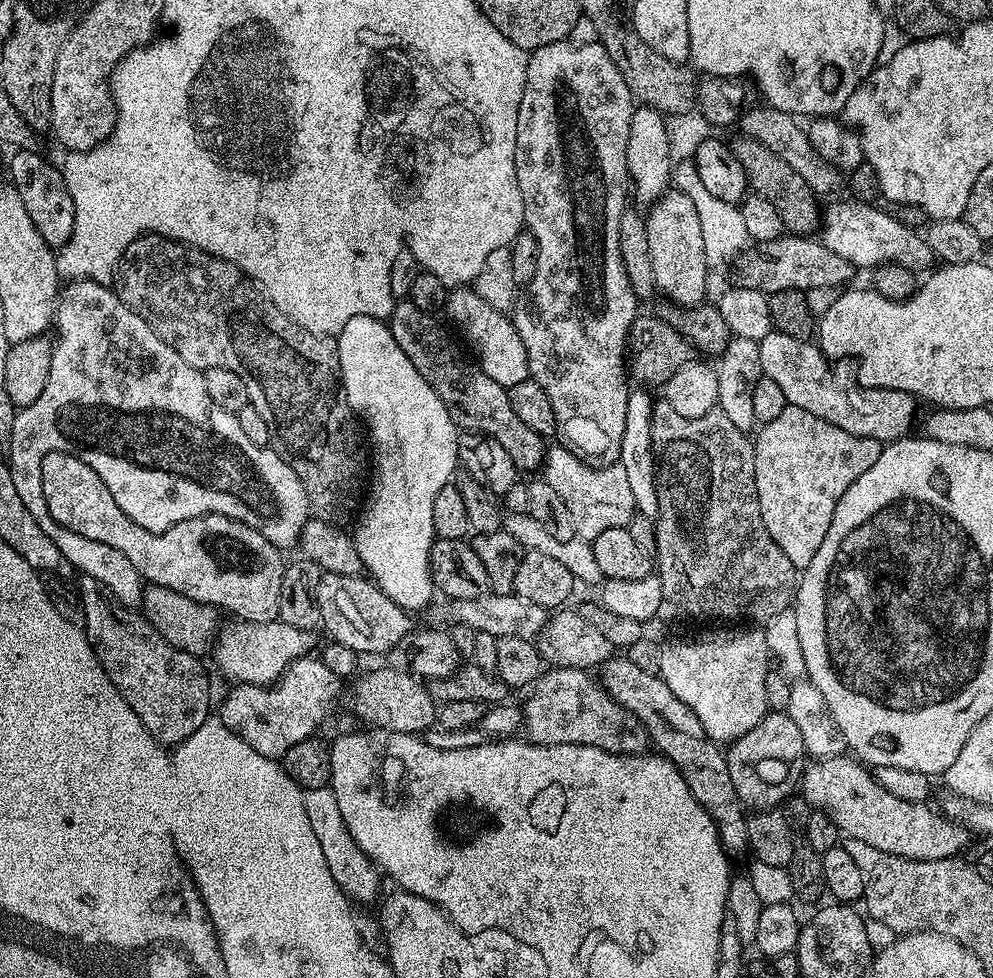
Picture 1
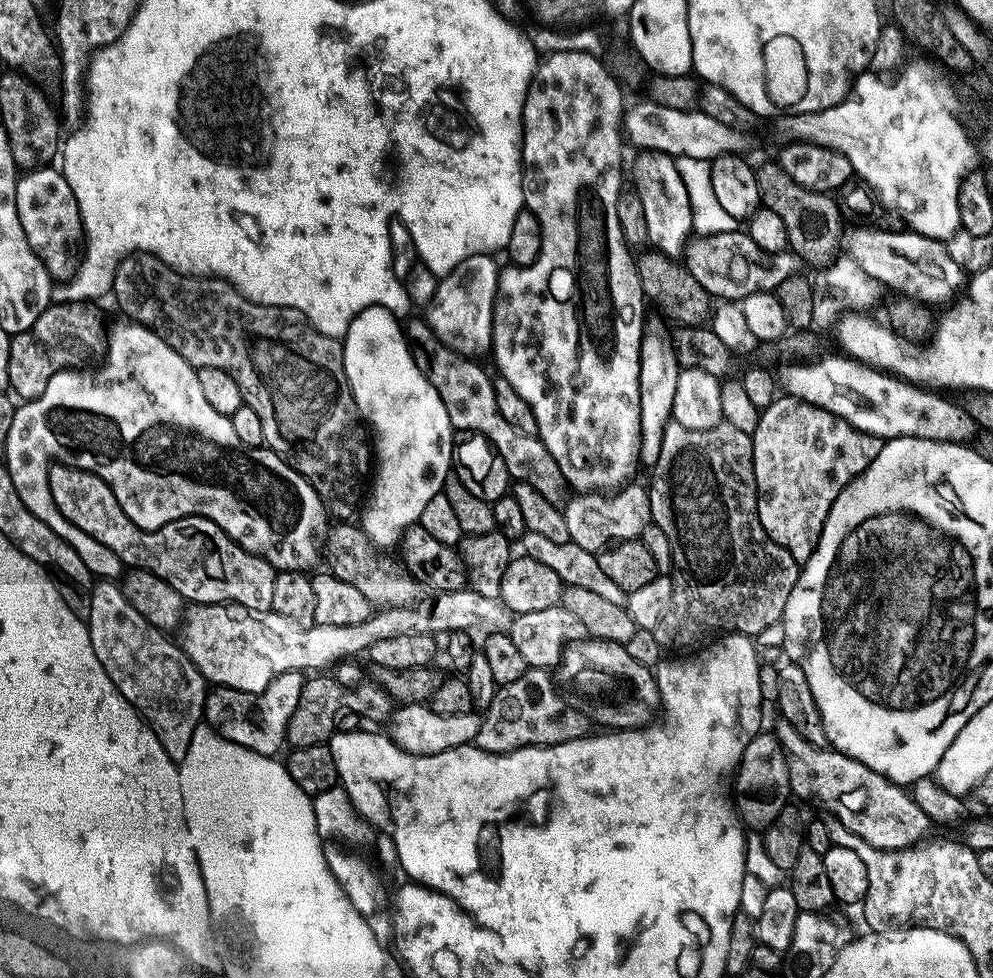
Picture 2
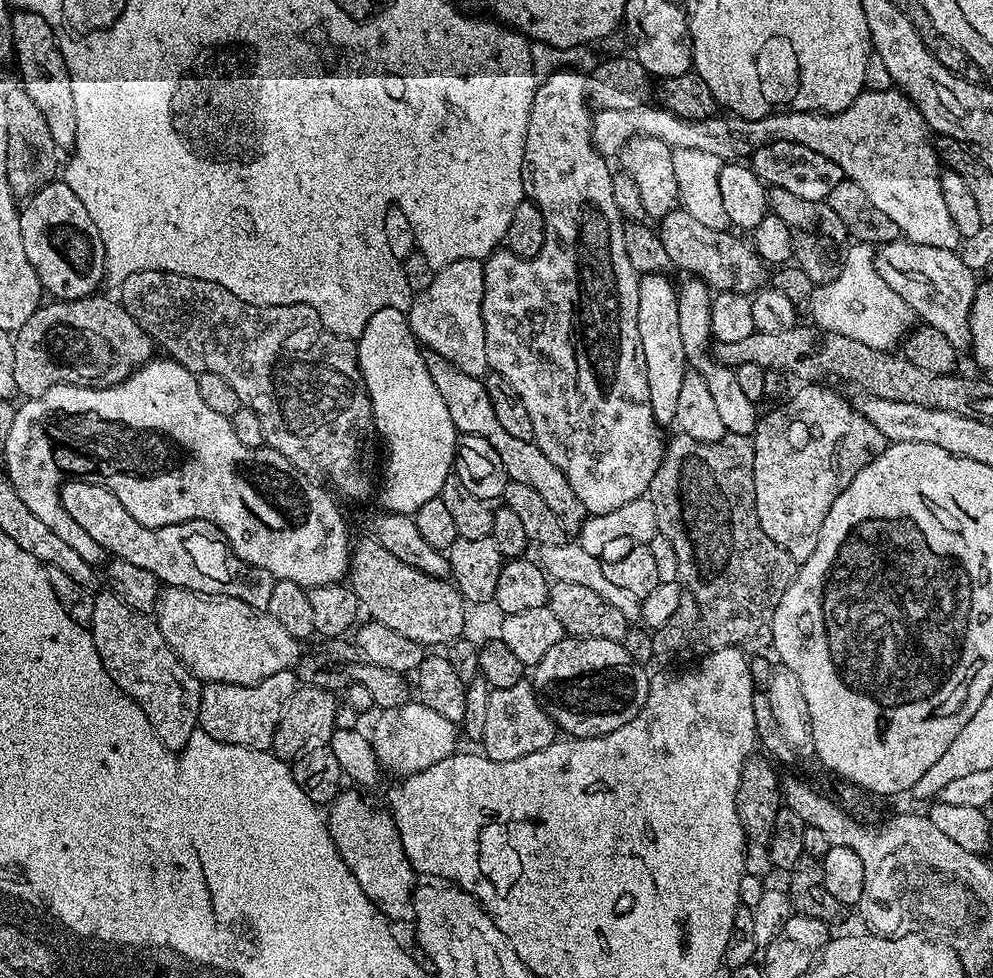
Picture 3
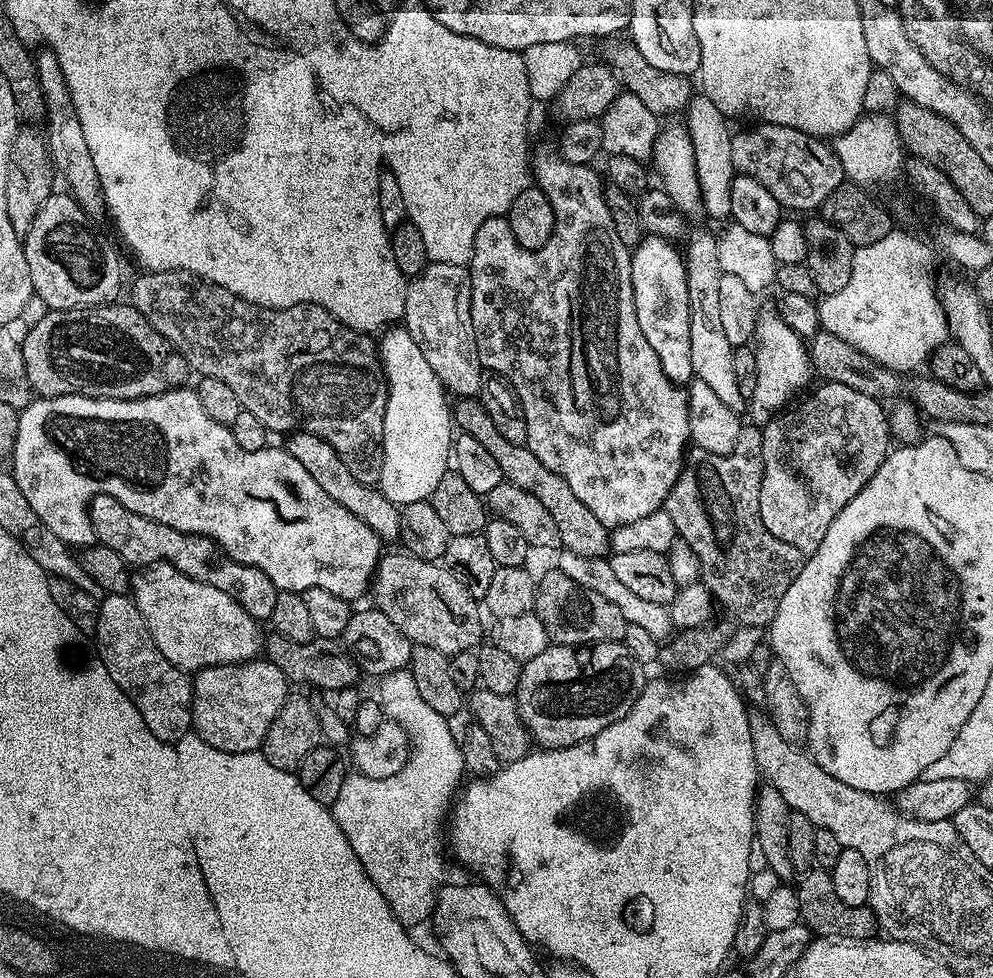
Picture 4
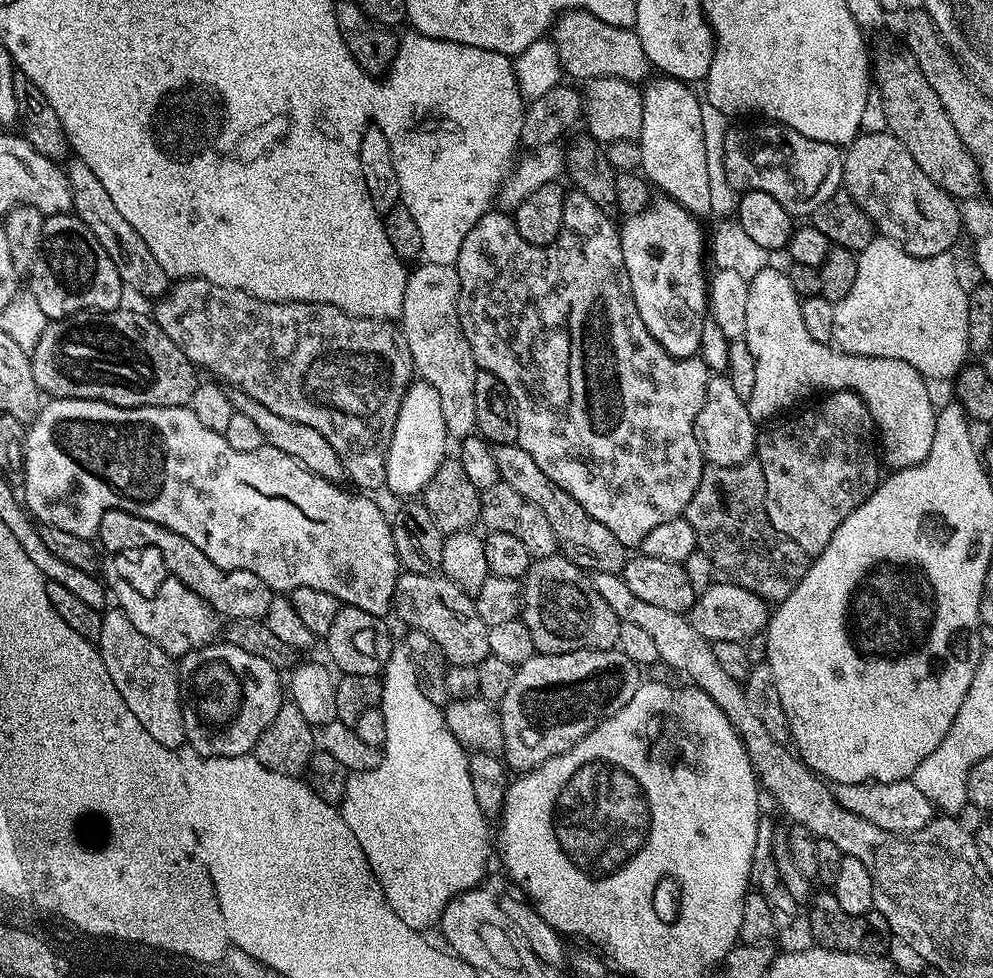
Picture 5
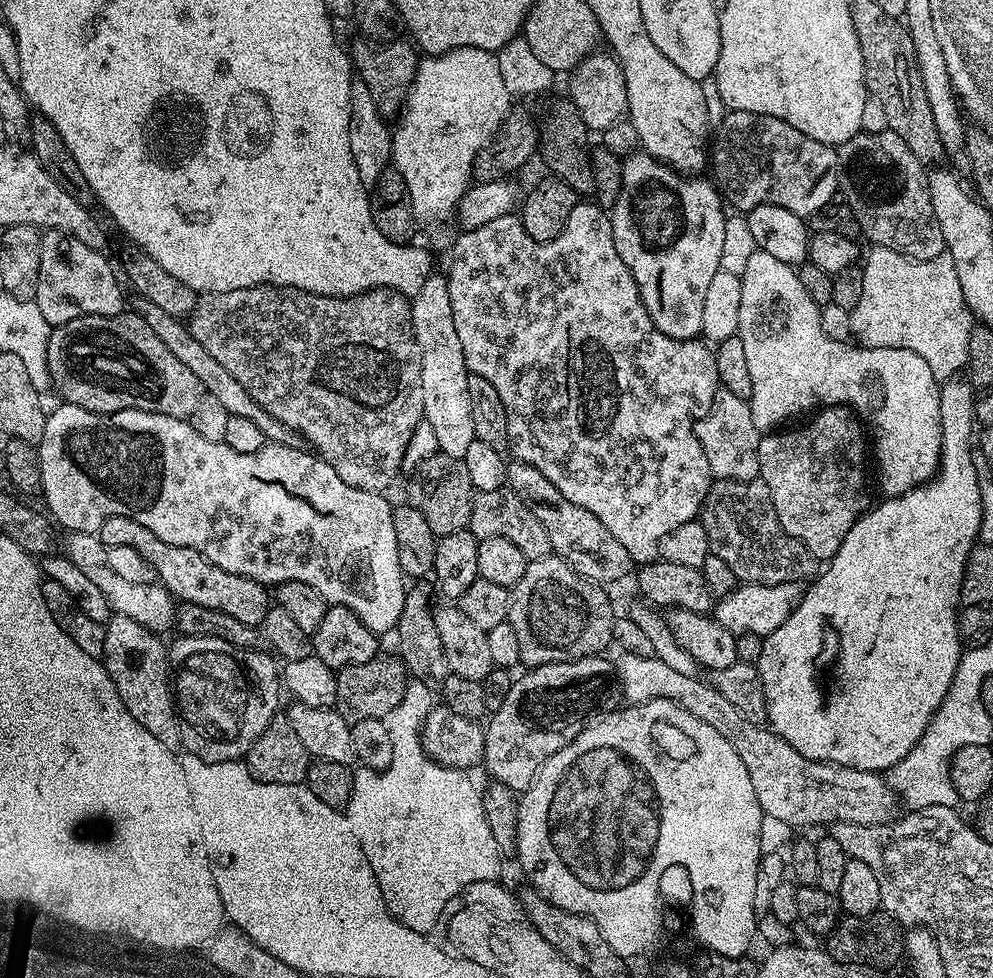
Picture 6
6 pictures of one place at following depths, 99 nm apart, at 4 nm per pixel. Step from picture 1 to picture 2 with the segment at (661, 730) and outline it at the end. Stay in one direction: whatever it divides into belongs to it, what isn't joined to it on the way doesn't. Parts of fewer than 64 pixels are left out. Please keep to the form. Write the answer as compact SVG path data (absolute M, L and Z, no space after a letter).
M585 638L574 640L564 649L554 669L559 687L578 705L589 721L605 724L608 730L642 728L653 723L652 715L661 711L660 691L653 669L630 658L623 644Z

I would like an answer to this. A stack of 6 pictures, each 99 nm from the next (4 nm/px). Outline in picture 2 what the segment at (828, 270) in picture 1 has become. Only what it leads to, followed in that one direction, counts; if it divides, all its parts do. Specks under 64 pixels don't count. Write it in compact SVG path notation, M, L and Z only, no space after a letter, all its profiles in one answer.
M744 230L723 232L717 236L697 235L687 241L682 260L698 286L706 289L708 295L717 301L741 302L755 292L775 293L776 288L786 282L786 278L797 275L802 268L801 261L792 252L785 250L774 253L762 250Z

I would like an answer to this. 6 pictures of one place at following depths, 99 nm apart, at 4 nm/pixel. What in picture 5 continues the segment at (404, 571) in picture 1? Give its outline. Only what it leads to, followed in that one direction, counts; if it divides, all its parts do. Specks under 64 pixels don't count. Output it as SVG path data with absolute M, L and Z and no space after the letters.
M417 379L409 384L402 398L402 406L398 410L398 418L392 431L384 479L387 491L392 491L396 496L404 496L400 498L419 497L430 478L434 478L438 466L442 466L448 444L450 445L450 437L446 422L442 422L442 406L438 403L438 394L435 393L434 386Z

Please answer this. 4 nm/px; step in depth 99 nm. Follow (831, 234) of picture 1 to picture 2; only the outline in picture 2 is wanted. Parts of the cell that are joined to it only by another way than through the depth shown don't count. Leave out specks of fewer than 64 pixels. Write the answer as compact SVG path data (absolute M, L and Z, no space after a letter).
M849 227L843 233L842 248L845 253L849 252L847 255L851 260L858 262L866 270L866 274L870 274L870 278L878 281L885 289L894 288L895 293L911 297L927 306L944 303L947 305L965 287L964 269L958 266L958 262L954 262L954 258L950 258L945 241L935 240L911 230L903 231Z

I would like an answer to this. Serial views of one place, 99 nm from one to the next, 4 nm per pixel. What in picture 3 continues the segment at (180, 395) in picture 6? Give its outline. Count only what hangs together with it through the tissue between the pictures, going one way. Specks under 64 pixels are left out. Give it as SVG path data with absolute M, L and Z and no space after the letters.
M100 295L84 296L80 300L56 300L55 302L48 302L52 304L45 303L37 308L35 314L15 332L12 341L14 346L14 386L21 397L41 396L46 394L46 390L50 390L56 384L76 384L80 388L109 388L127 380L137 368L144 367L149 360L153 359L154 352L152 352L152 348L154 349L154 341L148 335L148 332L142 330L142 326L138 326L138 322L134 322L134 318L130 318L130 314L115 299L107 300L106 297Z

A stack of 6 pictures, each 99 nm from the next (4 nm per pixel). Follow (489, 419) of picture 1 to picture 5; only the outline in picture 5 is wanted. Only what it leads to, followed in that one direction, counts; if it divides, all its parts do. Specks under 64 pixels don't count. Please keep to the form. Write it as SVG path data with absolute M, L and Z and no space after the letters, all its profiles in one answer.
M497 444L493 447L492 453L503 484L514 486L514 490L518 490L522 498L534 502L534 506L538 506L538 510L546 514L546 519L554 529L554 538L559 551L566 559L589 574L623 573L626 559L625 544L618 542L618 538L614 538L614 534L610 534L610 530L606 530L606 526L598 522L598 518L590 518L590 514L586 514L586 510L582 510L582 506L578 506L578 502L574 502L574 498L570 498L570 494L566 494L562 486L550 482L550 478L542 474L542 469L534 463L534 458L530 458L530 454L526 454L526 450L522 450L520 444Z

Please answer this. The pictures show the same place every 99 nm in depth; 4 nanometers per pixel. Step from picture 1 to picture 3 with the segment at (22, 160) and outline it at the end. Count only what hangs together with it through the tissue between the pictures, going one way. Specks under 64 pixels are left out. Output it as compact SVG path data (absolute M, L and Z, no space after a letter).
M53 182L27 197L25 204L28 205L19 209L22 246L26 249L26 258L30 258L30 266L34 266L34 274L38 274L41 289L56 300L80 300L93 295L99 289L96 287L105 283L104 247L98 226L94 226L94 218L90 218L78 194L68 184Z

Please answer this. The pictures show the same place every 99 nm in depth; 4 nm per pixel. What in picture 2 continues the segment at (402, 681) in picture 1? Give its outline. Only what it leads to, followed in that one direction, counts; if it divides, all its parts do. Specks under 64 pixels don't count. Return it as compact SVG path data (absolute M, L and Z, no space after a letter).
M318 674L316 678L309 677L303 688L303 694L298 706L291 715L285 732L285 743L291 748L325 744L331 739L336 727L336 717L343 710L360 715L365 721L389 721L394 711L394 702L379 684L368 680L357 685L340 684L335 677Z

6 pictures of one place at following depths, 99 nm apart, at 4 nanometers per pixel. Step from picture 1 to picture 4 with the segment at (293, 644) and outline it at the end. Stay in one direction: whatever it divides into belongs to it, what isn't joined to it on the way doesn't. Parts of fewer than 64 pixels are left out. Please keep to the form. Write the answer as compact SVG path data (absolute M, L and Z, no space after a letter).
M163 562L137 572L130 580L131 598L146 622L146 630L150 630L150 638L154 638L154 646L176 668L195 674L210 666L245 664L261 655L265 642L260 636L261 625L226 590L206 586L206 582L198 582Z

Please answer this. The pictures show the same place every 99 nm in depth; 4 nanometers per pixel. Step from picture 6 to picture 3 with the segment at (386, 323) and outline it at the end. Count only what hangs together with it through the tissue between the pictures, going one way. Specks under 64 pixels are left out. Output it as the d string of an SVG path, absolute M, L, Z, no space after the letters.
M138 270L134 274L130 274L126 278L126 282L118 285L118 292L120 292L118 303L126 309L130 318L134 318L134 322L138 322L138 326L142 326L142 330L148 332L148 335L159 347L161 344L168 351L165 353L171 359L177 360L183 368L187 368L193 374L213 372L222 378L226 378L226 382L230 382L230 386L234 386L241 405L254 410L258 414L258 422L262 422L262 434L267 447L273 448L275 452L286 457L305 476L309 478L325 476L329 480L327 483L337 493L340 491L348 500L364 500L371 494L372 475L375 472L377 475L378 472L378 468L372 465L372 455L376 452L376 444L372 441L372 436L375 437L377 431L372 419L372 403L368 397L368 391L364 389L364 377L360 375L360 364L356 360L356 350L351 339L335 336L330 330L326 330L322 326L320 315L313 308L305 304L262 306L261 304L242 302L242 298L230 294L230 290L226 290L214 282L206 282L189 276L179 276L173 272L163 272L162 270Z

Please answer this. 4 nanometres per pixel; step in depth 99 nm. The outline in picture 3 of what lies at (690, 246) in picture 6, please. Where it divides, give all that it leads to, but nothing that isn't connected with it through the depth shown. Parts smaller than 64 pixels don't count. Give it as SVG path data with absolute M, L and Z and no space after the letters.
M649 272L640 276L638 286L638 338L642 342L646 362L650 406L657 424L661 426L675 421L682 378L690 370L686 350L682 350L682 334L678 330L678 288L668 278L659 272Z

